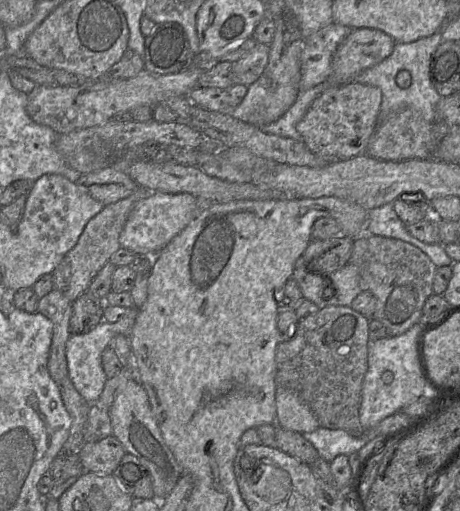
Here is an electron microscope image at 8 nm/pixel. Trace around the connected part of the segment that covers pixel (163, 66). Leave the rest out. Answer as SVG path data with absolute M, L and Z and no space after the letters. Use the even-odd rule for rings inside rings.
M177 22L156 24L144 42L144 69L155 74L172 74L188 69L196 54L191 50L183 27Z

